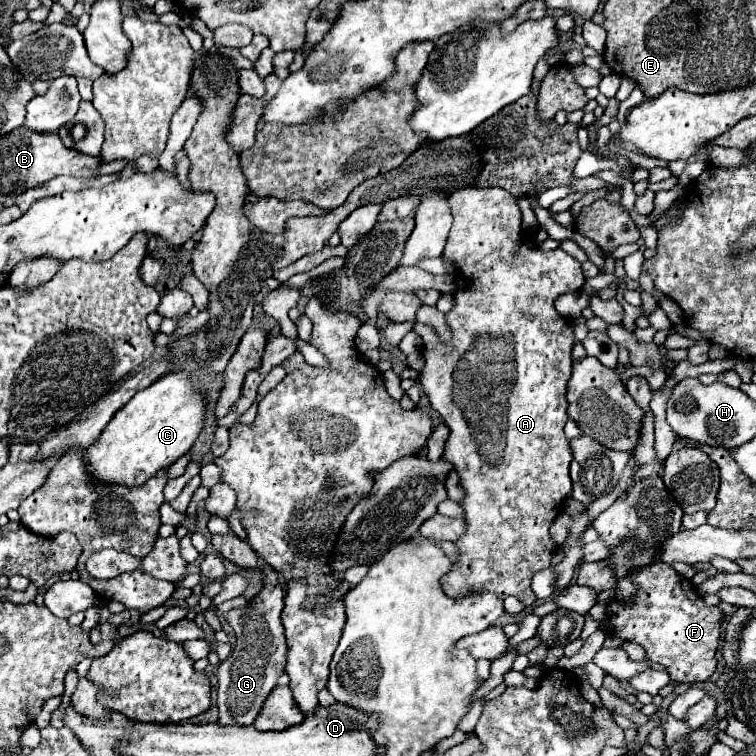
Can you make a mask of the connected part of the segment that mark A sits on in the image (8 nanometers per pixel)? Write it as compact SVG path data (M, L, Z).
M467 185L459 191L453 191L449 197L449 205L451 205L451 213L453 213L453 227L443 251L443 257L451 257L455 261L455 265L459 267L457 275L455 275L455 305L453 309L445 315L447 317L447 325L451 329L451 345L441 345L439 337L435 337L435 329L427 329L427 325L423 323L415 323L413 331L423 339L423 357L425 357L425 367L421 371L421 385L425 395L429 397L431 405L441 413L445 425L451 429L447 445L445 445L445 459L451 461L461 477L461 485L465 487L465 501L461 503L465 509L465 521L467 521L467 533L455 541L455 545L461 551L459 561L453 561L453 569L441 579L443 591L449 597L463 597L469 591L493 591L499 597L517 597L525 607L535 603L535 593L531 589L531 577L539 571L539 569L547 569L551 563L551 555L555 551L555 543L551 541L549 535L549 527L553 523L553 519L559 515L565 499L571 493L571 479L569 479L569 465L573 461L571 457L571 447L569 441L563 433L563 427L567 423L567 381L571 377L571 349L577 343L575 335L573 335L573 325L569 323L569 319L561 317L555 311L555 299L563 293L575 293L581 291L585 277L581 271L581 263L577 259L573 259L571 255L567 255L561 248L551 251L543 251L538 246L525 243L521 237L521 211L517 207L515 197L511 197L511 193L507 193L505 189L479 189L475 185Z

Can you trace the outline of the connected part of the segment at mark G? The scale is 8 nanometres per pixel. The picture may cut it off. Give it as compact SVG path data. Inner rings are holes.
M261 561L261 571L265 573L263 577L263 587L261 591L253 597L253 601L247 607L241 609L231 609L225 615L225 621L233 627L235 633L235 647L231 651L231 655L219 663L219 671L217 671L217 679L219 679L219 689L217 689L217 707L219 707L219 723L221 725L251 725L257 717L257 713L261 711L261 705L265 703L267 695L271 693L271 689L277 685L277 677L285 671L285 655L287 655L287 643L285 643L285 635L283 635L283 625L281 625L281 609L283 609L283 589L279 585L277 573Z

